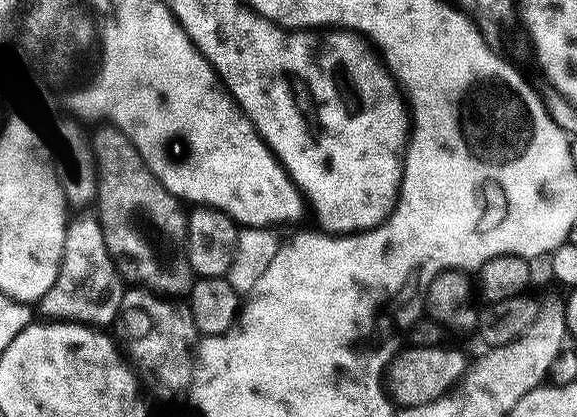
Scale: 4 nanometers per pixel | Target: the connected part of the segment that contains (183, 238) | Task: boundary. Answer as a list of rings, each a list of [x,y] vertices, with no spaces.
[[[101,128],[97,135],[92,135],[91,145],[93,147],[93,157],[97,160],[97,201],[95,203],[95,214],[101,223],[101,231],[103,232],[103,240],[107,244],[107,252],[111,256],[111,260],[117,265],[117,271],[121,274],[122,279],[131,281],[138,287],[144,288],[158,296],[185,296],[192,290],[195,281],[195,275],[191,264],[189,263],[189,255],[187,253],[187,214],[183,209],[182,203],[175,195],[160,182],[155,175],[149,171],[147,164],[139,156],[139,152],[133,147],[133,142],[125,134],[116,128]]]

